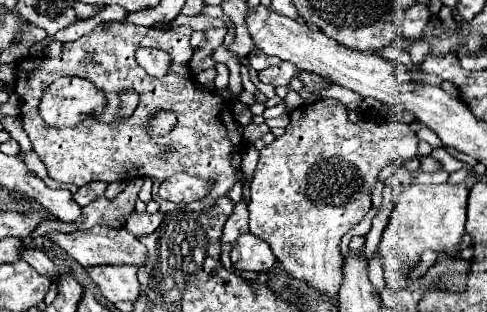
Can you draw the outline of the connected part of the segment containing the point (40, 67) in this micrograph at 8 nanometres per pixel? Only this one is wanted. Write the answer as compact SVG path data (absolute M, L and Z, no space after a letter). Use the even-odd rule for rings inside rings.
M108 22L108 26L98 24L88 36L82 36L76 42L66 42L64 48L62 48L60 58L24 58L22 62L18 62L18 66L16 66L16 94L22 102L20 118L22 118L22 124L24 124L24 132L28 134L34 152L44 162L50 178L54 178L58 182L70 182L70 184L76 184L76 186L84 186L84 184L94 182L94 180L114 182L114 180L150 178L154 182L152 200L158 202L162 214L168 214L168 212L178 210L178 208L208 212L208 210L212 210L212 206L216 204L218 198L228 194L228 190L238 182L238 168L232 166L232 154L242 150L244 134L242 134L230 106L224 106L224 98L216 92L204 92L194 84L194 78L192 78L192 72L190 72L190 58L194 56L194 48L190 46L190 32L186 32L186 30L188 28L184 28L184 26L174 26L170 30L156 30L156 28L144 28L144 26L126 24L126 22ZM142 46L152 46L152 48L156 46L160 50L166 50L172 56L172 70L166 78L156 80L156 78L148 76L146 70L136 62L136 50L142 48ZM72 74L88 78L104 90L104 94L108 98L106 114L102 116L102 120L88 120L82 126L72 128L72 130L46 128L40 114L38 114L40 96L52 84L54 78L72 76ZM126 90L134 90L140 98L140 104L136 106L134 114L124 120L124 118L118 118L118 102L120 102L120 94L126 92ZM158 112L174 112L178 122L168 134L150 136L148 130L146 130L148 124L150 124L148 118L152 118L152 114L158 114ZM180 170L188 170L190 174L200 174L202 178L212 178L216 182L216 186L212 188L212 194L206 200L194 202L194 204L174 204L174 202L162 200L158 196L158 188L160 188L162 180L166 180L168 174L180 172Z

